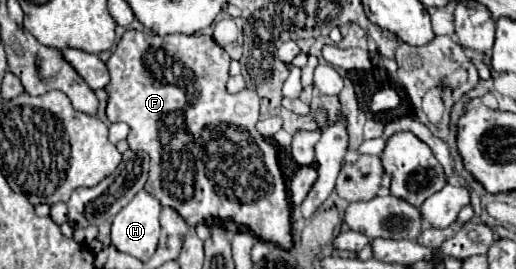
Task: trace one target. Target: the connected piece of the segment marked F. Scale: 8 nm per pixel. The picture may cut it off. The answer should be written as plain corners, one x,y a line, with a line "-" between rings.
126,30
106,68
110,72
106,116
110,122
126,122
130,126
130,148
144,150
150,156
150,176
144,186
148,194
156,196
162,206
172,206
188,226
196,226
208,218
230,218
260,239
278,244
284,250
292,248
292,210
278,152
254,128
258,122
258,94
252,88
238,94
226,90
230,56
212,36
158,36

